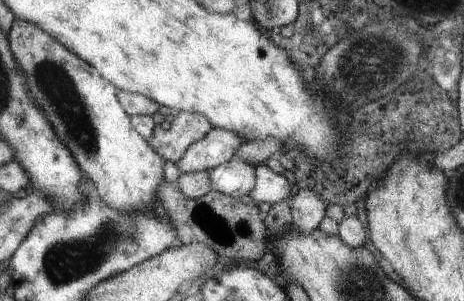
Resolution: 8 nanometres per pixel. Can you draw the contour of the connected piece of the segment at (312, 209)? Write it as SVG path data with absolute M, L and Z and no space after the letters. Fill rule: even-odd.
M299 188L294 196L287 199L293 230L310 232L325 216L326 205L318 193L307 188Z

